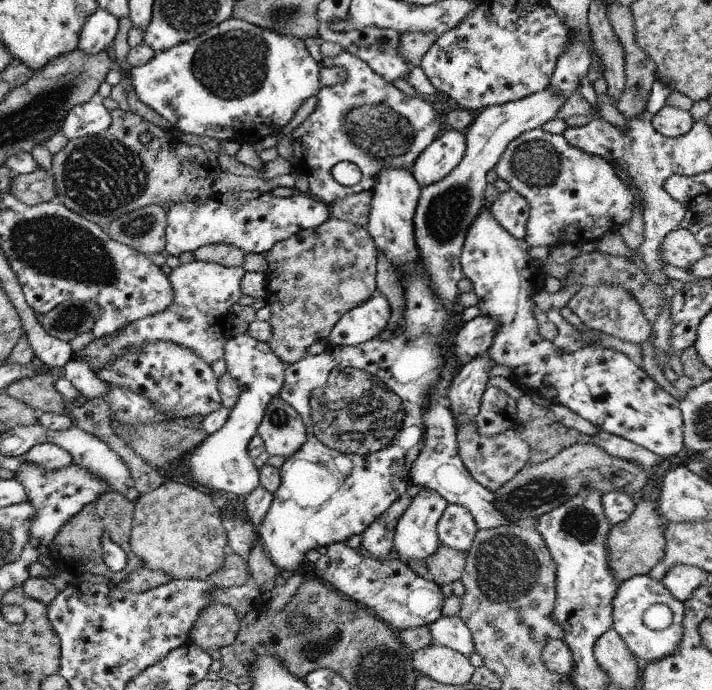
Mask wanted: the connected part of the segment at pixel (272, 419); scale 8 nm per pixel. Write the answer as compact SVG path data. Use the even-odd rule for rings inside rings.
M279 395L265 406L259 424L256 435L261 437L268 456L289 458L305 442L301 417Z

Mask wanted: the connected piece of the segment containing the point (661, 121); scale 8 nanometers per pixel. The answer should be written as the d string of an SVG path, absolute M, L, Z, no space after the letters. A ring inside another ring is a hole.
M663 105L650 122L655 132L673 138L685 134L694 123L689 111L667 105Z

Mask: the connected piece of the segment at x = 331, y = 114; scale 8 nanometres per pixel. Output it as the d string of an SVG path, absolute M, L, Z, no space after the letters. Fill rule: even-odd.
M341 51L333 58L321 58L319 64L337 66L345 70L345 80L329 86L320 87L316 92L317 102L313 111L291 132L291 162L293 171L306 177L308 194L328 206L337 198L345 198L349 194L371 191L375 184L375 176L381 168L405 168L411 172L415 158L419 156L437 138L438 114L433 110L430 99L419 96L409 97L399 91L391 82L385 82L379 74L375 74L363 60L359 60L347 51ZM337 162L351 162L359 168L361 180L353 186L339 186L331 176L331 168Z

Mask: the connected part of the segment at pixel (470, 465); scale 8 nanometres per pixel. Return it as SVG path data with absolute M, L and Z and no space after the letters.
M474 422L457 426L456 447L459 458L471 478L489 490L494 490L496 487L503 486L505 482L509 482L526 465L529 458L529 446L523 442L518 431L509 429L503 434L495 434L493 438L483 438L475 430Z

